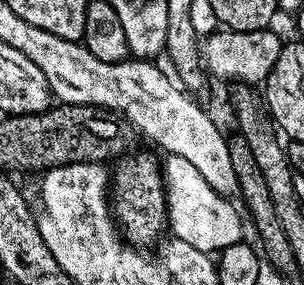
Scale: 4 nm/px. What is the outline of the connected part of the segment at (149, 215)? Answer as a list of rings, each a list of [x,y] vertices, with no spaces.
[[[130,150],[117,157],[111,168],[111,211],[124,239],[133,246],[158,243],[157,235],[167,228],[165,177],[162,165],[149,152]]]

